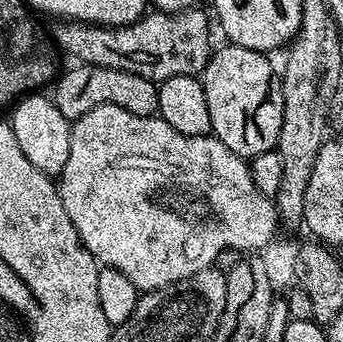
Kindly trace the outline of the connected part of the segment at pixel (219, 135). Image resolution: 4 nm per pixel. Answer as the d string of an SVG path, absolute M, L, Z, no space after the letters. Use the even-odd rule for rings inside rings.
M232 42L225 46L211 54L200 76L204 98L208 101L208 117L212 117L210 130L214 138L232 149L232 153L249 161L278 146L284 113L282 80L263 52L244 49Z

